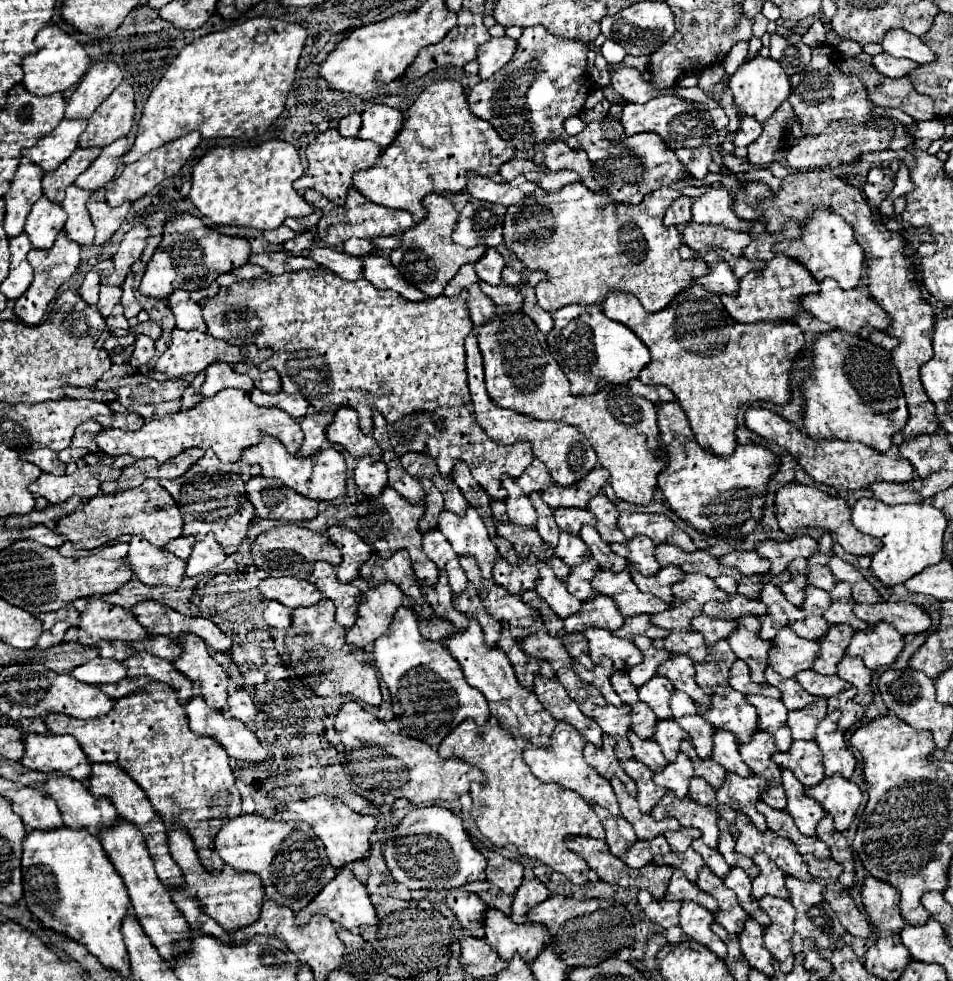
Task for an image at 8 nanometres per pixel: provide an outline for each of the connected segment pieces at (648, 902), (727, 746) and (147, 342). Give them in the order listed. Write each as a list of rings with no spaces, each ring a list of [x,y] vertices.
[[[646,890],[638,892],[638,904],[642,906],[646,918],[660,924],[662,928],[678,926],[678,912],[680,904],[672,904],[668,900],[654,900]]]
[[[716,730],[716,734],[714,734],[712,760],[716,760],[728,772],[736,772],[738,776],[750,776],[752,774],[752,770],[744,764],[744,760],[740,760],[736,738],[726,730]]]
[[[138,336],[138,340],[136,340],[136,350],[134,350],[134,354],[132,354],[132,360],[130,360],[130,366],[134,366],[134,368],[140,368],[140,366],[144,366],[144,364],[148,364],[150,360],[152,360],[152,356],[154,356],[154,340],[152,338],[148,338],[148,336]]]

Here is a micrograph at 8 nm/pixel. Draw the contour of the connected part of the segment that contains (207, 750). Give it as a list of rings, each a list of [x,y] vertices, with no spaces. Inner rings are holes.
[[[150,682],[140,692],[129,695],[116,700],[106,716],[78,720],[68,714],[48,714],[46,726],[52,734],[74,736],[90,762],[108,762],[122,768],[146,792],[168,830],[178,824],[186,828],[206,872],[220,872],[224,866],[216,856],[214,838],[228,820],[242,814],[228,754],[216,740],[196,736],[188,728],[186,712],[170,686]]]

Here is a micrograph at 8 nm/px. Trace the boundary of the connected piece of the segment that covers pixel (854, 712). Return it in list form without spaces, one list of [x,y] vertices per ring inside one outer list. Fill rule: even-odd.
[[[841,693],[835,696],[835,702],[840,704],[840,710],[842,710],[842,718],[838,722],[840,730],[850,730],[856,722],[860,722],[864,718],[864,706],[860,704],[854,704],[854,702],[846,702],[846,699],[842,696],[845,696],[845,693]],[[844,701],[846,704],[844,704]]]

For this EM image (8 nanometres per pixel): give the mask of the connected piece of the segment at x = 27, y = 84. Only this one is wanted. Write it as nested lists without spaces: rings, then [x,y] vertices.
[[[50,24],[44,26],[36,36],[36,44],[40,44],[40,50],[36,54],[26,56],[22,62],[22,70],[24,70],[22,86],[28,92],[32,92],[36,96],[64,92],[64,90],[72,88],[74,84],[78,84],[82,80],[82,76],[88,72],[90,58],[88,58],[84,46],[78,44],[70,34],[62,32],[58,26],[50,26]]]

